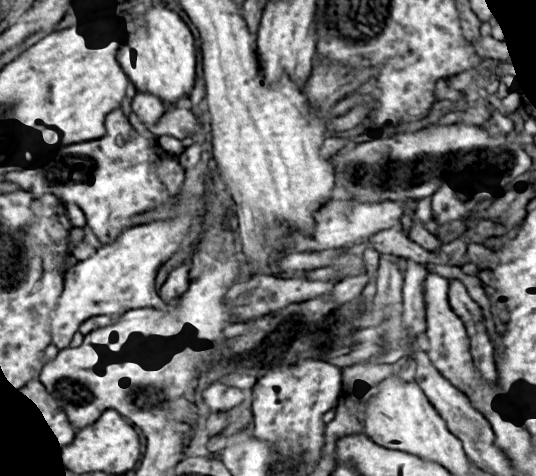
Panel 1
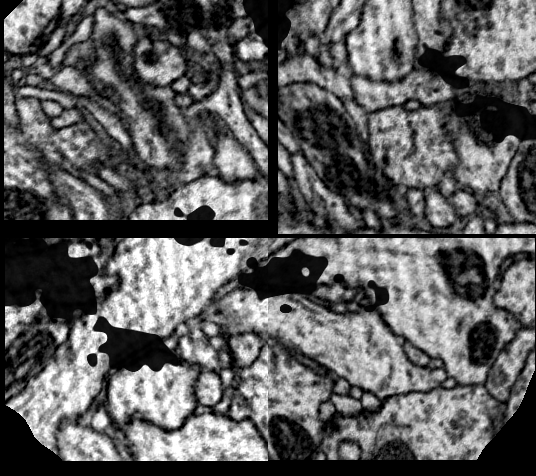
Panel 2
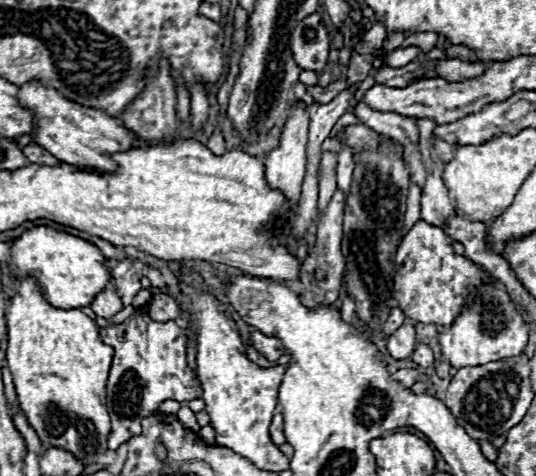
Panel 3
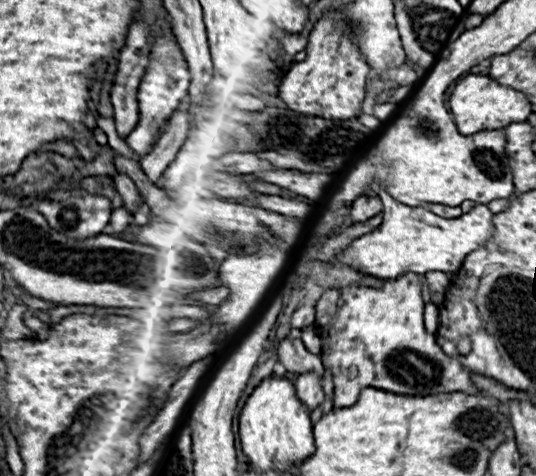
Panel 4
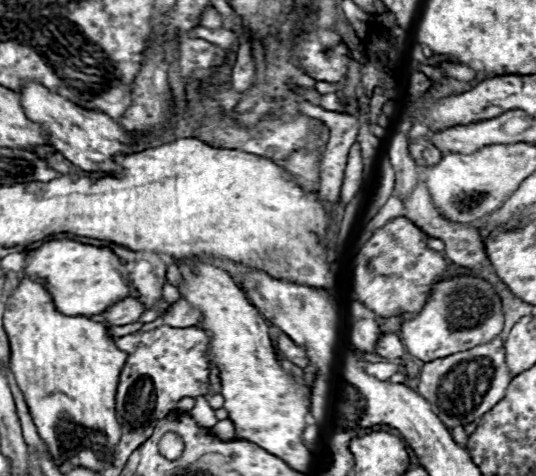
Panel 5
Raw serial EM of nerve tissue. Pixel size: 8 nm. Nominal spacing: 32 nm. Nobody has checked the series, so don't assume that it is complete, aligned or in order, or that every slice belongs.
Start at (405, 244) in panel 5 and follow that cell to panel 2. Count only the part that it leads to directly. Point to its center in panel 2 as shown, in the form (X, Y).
(414, 150)

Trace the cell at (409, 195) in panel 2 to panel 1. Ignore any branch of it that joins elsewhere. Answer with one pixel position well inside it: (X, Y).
(240, 381)

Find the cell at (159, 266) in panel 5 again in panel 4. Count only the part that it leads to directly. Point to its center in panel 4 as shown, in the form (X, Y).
(293, 353)

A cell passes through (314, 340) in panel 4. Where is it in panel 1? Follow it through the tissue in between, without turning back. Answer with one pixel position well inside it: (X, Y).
(169, 145)

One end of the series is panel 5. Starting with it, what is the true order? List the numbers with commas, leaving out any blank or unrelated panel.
5, 2, 3, 1, 4

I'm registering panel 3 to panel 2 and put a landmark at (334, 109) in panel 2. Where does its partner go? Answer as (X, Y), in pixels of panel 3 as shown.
(399, 185)

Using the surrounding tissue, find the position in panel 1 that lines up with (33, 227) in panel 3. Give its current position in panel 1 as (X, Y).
(185, 24)

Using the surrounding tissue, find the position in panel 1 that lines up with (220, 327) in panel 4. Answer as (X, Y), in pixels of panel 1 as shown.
(309, 119)

